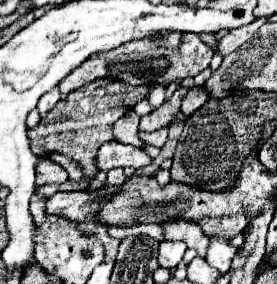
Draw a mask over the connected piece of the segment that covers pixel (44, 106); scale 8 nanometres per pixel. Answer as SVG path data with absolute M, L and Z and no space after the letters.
M55 87L55 89L51 89L49 93L45 93L41 99L39 99L39 103L37 103L37 111L39 111L39 115L43 117L43 115L47 115L53 107L55 107L55 103L59 101L61 97L59 97L59 89Z

